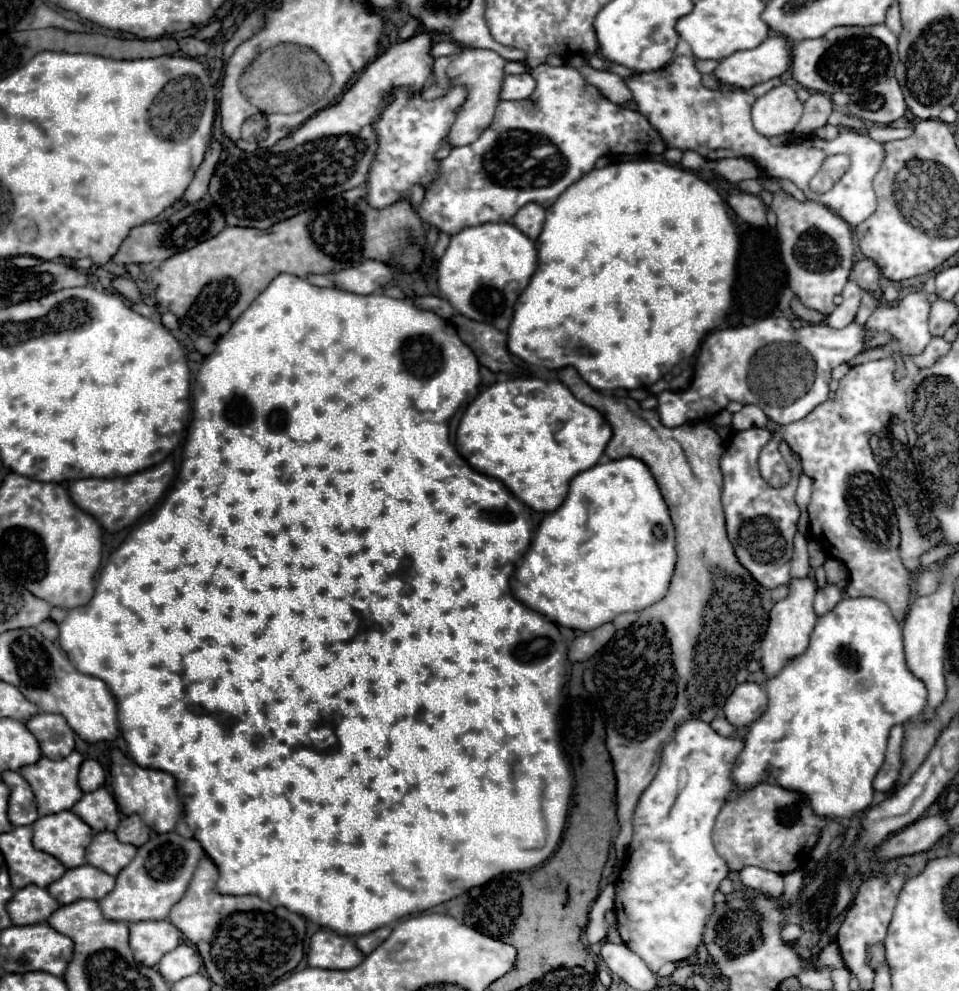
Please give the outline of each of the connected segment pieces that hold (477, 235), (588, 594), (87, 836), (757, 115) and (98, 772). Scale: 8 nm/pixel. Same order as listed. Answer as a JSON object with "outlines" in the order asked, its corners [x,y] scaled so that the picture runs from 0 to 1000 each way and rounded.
{"outlines":[[[[505,225],[471,237],[465,255],[458,262],[459,298],[484,320],[505,326],[534,320],[534,308],[546,294],[546,288],[551,288],[561,265],[557,245],[532,225]]],[[[649,461],[624,467],[594,485],[588,508],[563,528],[551,558],[532,584],[532,592],[540,606],[565,621],[569,619],[576,629],[603,637],[617,637],[640,627],[647,619],[669,617],[686,608],[697,596],[703,570],[703,534],[688,493],[672,465]]],[[[63,818],[56,822],[42,824],[33,830],[35,855],[56,863],[67,875],[75,877],[88,873],[92,849],[96,849],[98,839],[75,818]]],[[[811,86],[790,98],[784,106],[786,130],[797,138],[826,134],[836,116],[836,104],[822,86]]],[[[90,766],[83,774],[83,784],[81,784],[81,790],[83,790],[83,796],[88,800],[94,800],[96,796],[102,796],[106,794],[111,788],[111,778],[108,774],[100,768],[100,766]]]]}

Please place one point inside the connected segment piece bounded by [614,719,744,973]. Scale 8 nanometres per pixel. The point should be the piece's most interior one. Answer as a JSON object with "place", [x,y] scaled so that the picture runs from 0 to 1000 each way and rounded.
{"place":[694,895]}

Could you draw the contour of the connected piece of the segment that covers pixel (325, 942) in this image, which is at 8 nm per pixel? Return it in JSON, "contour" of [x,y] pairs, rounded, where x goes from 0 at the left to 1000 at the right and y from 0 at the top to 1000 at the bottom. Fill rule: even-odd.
{"contour":[[[334,937],[325,943],[321,956],[321,974],[334,978],[369,978],[380,964],[363,946],[355,946],[342,937]]]}

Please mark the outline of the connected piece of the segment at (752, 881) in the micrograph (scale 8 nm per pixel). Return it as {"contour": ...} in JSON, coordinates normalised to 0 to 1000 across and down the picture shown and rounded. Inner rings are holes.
{"contour":[[[776,875],[772,879],[772,887],[778,895],[790,897],[801,905],[813,905],[818,897],[818,885],[813,881],[805,881],[792,875]]]}

